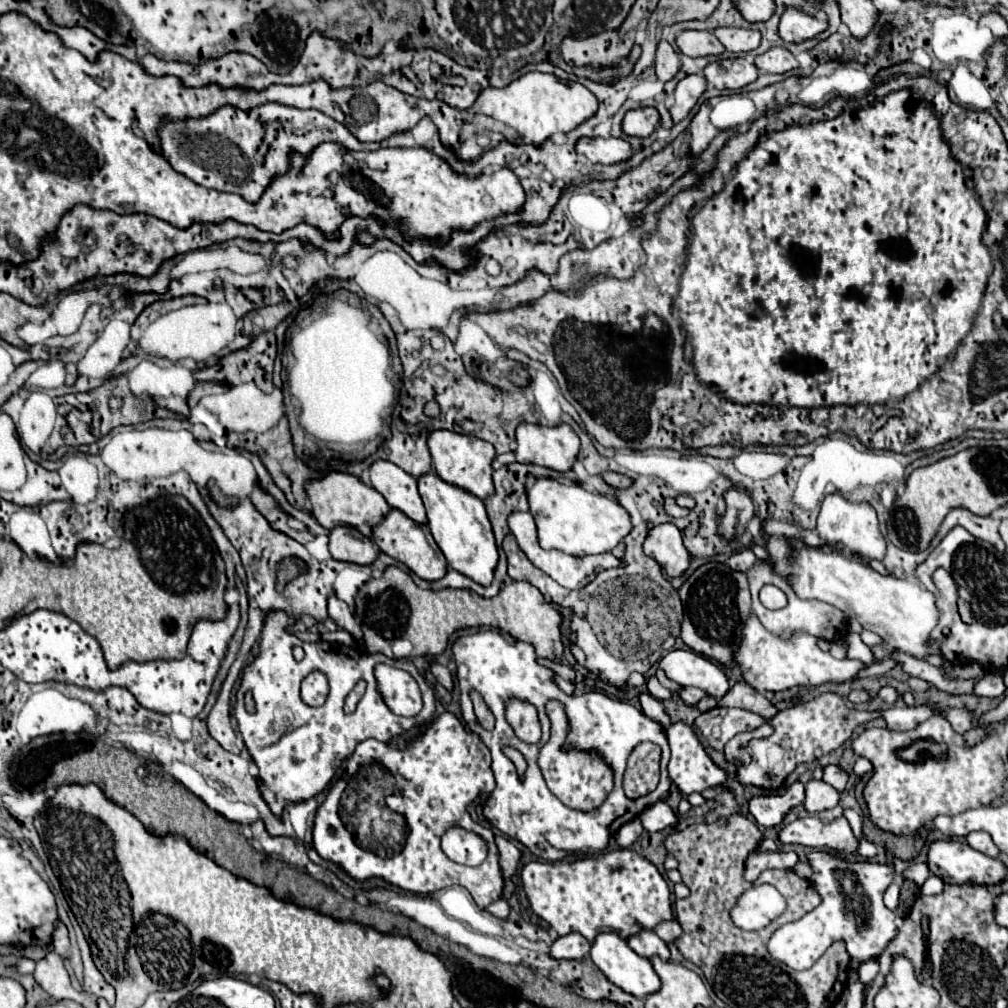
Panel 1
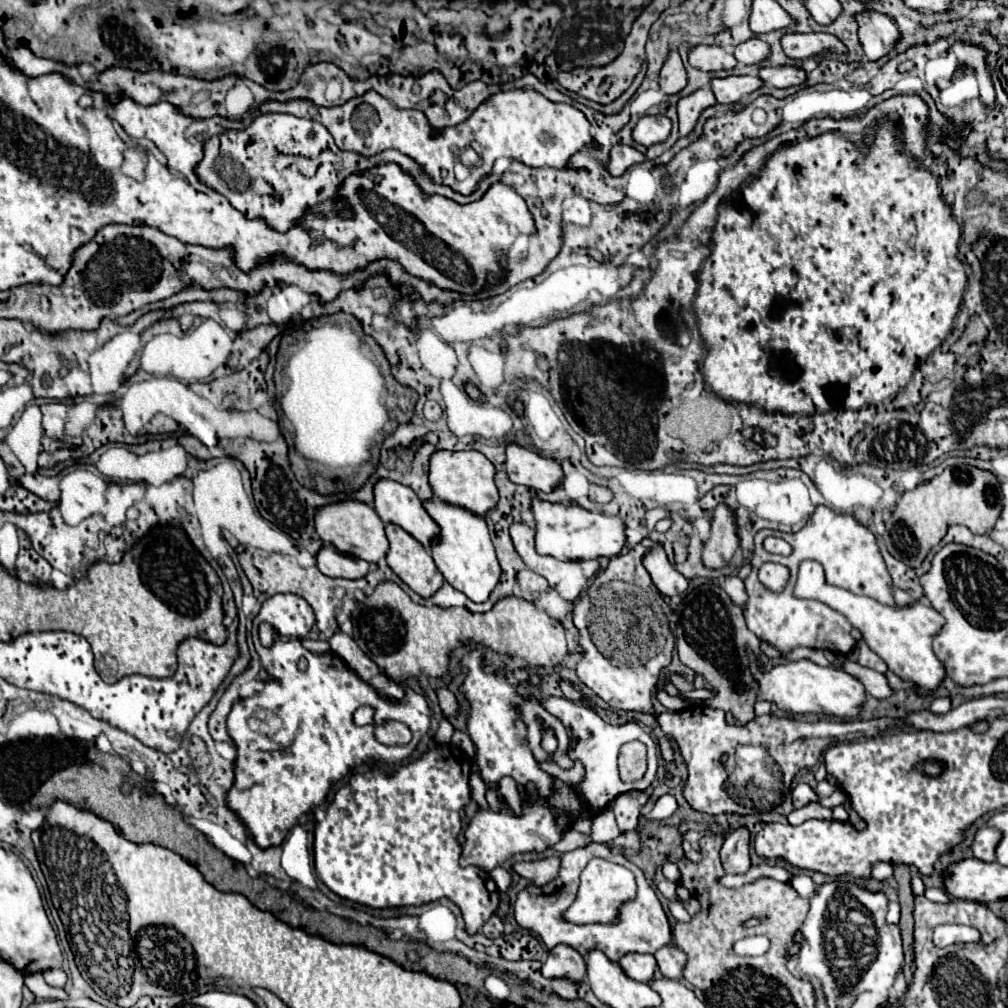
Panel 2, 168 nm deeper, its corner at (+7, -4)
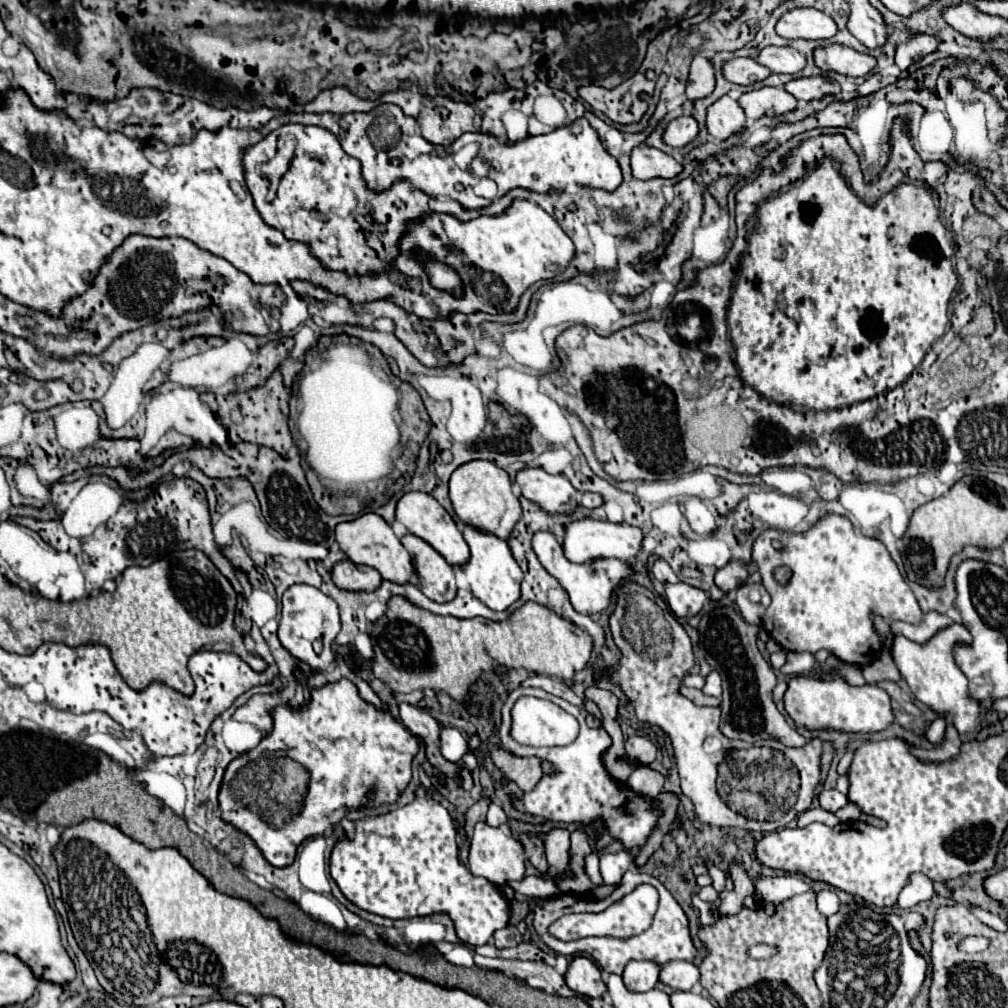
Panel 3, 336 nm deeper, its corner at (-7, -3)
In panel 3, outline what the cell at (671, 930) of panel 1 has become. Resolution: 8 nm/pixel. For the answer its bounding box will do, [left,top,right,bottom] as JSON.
[660,961,700,991]

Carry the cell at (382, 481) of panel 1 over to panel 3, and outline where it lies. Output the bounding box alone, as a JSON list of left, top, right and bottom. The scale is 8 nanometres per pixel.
[396,491,470,567]

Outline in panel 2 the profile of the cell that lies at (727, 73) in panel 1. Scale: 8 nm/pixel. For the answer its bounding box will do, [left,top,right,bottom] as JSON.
[712,76,762,104]

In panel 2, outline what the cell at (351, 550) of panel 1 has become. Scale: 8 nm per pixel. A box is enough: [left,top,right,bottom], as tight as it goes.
[316,544,370,578]

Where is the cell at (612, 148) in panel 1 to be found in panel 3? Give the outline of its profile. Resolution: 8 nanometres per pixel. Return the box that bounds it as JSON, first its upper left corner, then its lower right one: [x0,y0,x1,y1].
[632,145,682,179]

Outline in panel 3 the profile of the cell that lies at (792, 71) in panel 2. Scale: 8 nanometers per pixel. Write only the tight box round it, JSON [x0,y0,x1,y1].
[784,77,840,101]

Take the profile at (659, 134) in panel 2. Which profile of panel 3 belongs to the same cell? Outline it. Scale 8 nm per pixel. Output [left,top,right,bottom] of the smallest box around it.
[664,117,698,147]

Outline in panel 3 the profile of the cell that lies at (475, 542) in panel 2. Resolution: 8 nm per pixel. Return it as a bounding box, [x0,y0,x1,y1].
[460,527,522,611]

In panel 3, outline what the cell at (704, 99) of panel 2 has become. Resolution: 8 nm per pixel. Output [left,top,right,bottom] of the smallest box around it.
[706,95,746,141]

